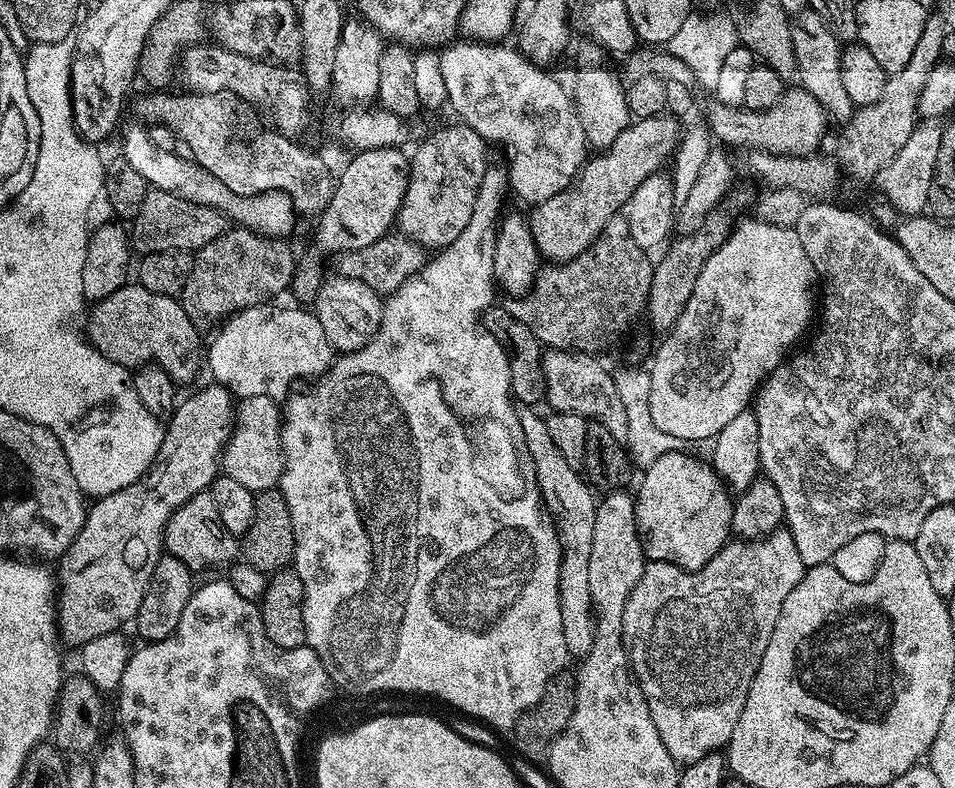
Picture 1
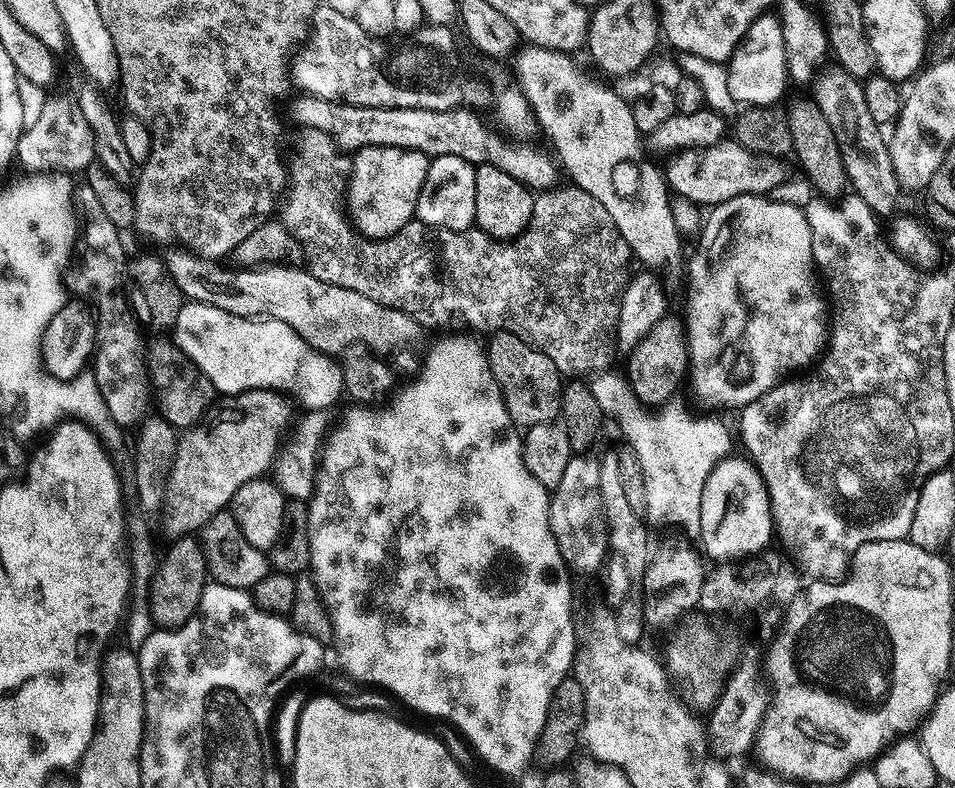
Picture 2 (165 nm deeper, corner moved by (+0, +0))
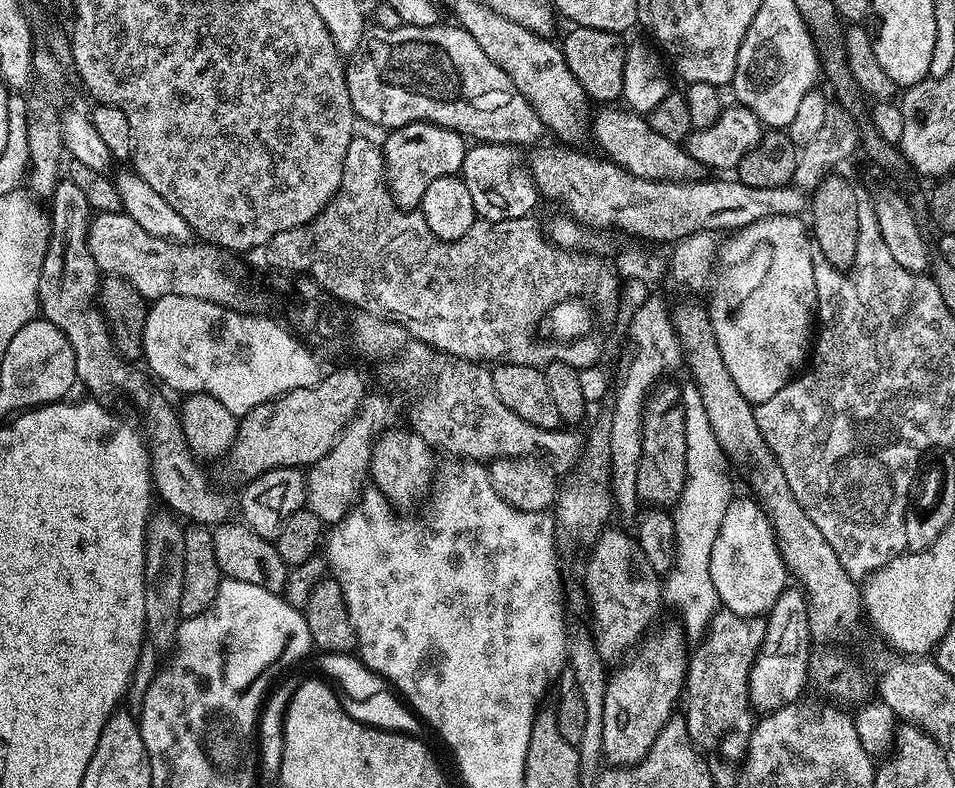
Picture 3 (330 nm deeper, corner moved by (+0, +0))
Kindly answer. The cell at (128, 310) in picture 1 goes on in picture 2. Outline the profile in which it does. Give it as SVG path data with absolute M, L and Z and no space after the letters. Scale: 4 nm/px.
M175 339L156 340L146 348L146 369L154 400L160 403L159 415L177 430L187 430L204 419L213 403L212 383L202 374L202 370L180 349Z

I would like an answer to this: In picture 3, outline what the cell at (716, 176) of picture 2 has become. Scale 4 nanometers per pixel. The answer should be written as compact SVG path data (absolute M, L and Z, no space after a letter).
M600 106L590 120L590 136L596 139L607 159L613 160L619 168L647 180L698 180L702 176L702 165L690 155L683 143L662 138L658 130L649 126L641 113L624 106Z

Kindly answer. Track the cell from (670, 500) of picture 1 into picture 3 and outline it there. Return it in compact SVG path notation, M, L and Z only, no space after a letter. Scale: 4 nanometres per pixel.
M679 623L662 624L649 631L631 649L630 655L619 665L621 668L608 677L603 707L602 748L603 759L609 765L639 764L654 746L666 722L673 719L676 699L679 696L681 699L684 692L690 655L689 645L684 645L686 633Z

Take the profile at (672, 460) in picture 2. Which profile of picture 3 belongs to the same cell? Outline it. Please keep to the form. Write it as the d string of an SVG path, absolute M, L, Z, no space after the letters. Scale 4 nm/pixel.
M695 386L683 389L682 400L686 405L686 442L688 443L688 477L680 495L680 501L671 513L676 535L676 560L662 580L662 600L677 612L679 623L689 637L699 638L708 630L712 616L721 607L714 590L714 578L710 578L710 550L714 550L714 538L722 526L726 506L734 498L734 491L728 485L724 472L716 463L722 458L722 451L710 430L706 418L706 406L702 406L702 394Z

